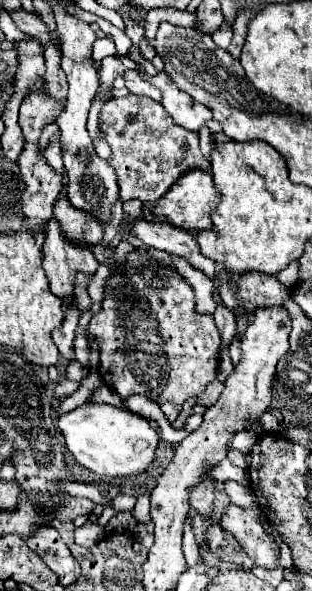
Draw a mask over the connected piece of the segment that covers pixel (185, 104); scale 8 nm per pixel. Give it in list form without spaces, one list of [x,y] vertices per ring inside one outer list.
[[[138,72],[138,74],[145,81],[153,83],[155,87],[159,87],[163,91],[163,101],[161,103],[163,103],[163,107],[167,109],[167,113],[173,117],[173,121],[177,125],[181,125],[189,131],[199,131],[206,123],[211,133],[215,134],[222,131],[221,125],[211,119],[211,111],[207,107],[201,107],[199,103],[193,103],[193,99],[189,99],[189,95],[185,95],[183,91],[173,87],[173,83],[169,83],[167,75],[159,73],[159,75],[151,77],[146,72]]]

